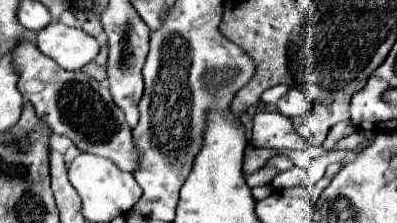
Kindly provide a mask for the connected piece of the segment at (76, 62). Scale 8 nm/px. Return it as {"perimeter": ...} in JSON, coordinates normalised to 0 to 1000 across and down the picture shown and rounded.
{"perimeter":[[[134,99],[93,152],[93,215],[113,251],[134,260],[154,305],[204,314],[214,287],[244,260],[254,197],[244,170],[214,152],[199,126]]]}

